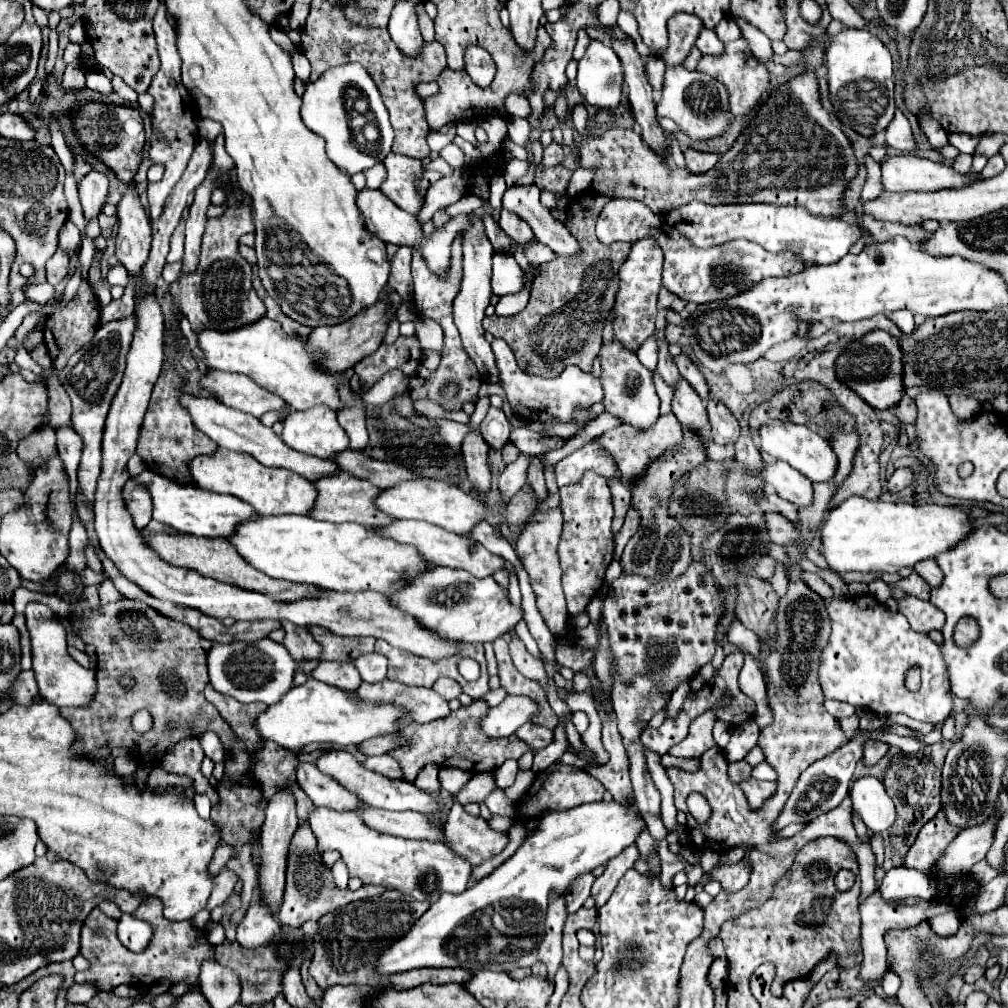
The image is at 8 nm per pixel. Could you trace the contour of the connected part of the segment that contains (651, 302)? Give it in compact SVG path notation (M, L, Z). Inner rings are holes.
M646 237L632 245L632 251L624 265L620 267L620 287L614 301L614 339L620 341L626 349L638 351L638 347L654 333L654 319L656 319L656 301L658 291L662 287L662 249L656 245L654 239Z

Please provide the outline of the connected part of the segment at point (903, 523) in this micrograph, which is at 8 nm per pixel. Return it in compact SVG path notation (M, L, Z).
M852 495L828 511L820 527L820 553L830 571L838 575L850 571L896 573L902 567L914 567L922 559L934 559L964 539L972 531L968 521L972 521L968 513L952 507L892 503Z

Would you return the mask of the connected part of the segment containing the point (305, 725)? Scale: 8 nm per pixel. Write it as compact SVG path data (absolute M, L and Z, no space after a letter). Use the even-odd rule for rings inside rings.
M308 679L304 685L294 685L278 703L270 705L254 719L254 729L262 739L274 741L278 747L292 749L292 753L302 753L308 743L330 741L334 745L360 745L366 739L396 731L394 723L402 713L396 705L354 701L342 689L326 685L322 681Z

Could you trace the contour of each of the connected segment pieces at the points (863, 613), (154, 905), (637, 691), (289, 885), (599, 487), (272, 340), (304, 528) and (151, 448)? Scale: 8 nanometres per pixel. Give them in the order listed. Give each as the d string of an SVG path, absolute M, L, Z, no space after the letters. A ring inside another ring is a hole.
M858 595L848 597L846 601L838 599L826 599L826 609L832 619L832 635L828 645L822 653L820 663L820 685L826 695L826 699L838 699L846 701L854 707L870 709L878 715L890 715L890 713L906 713L912 719L928 721L928 723L942 723L950 711L952 711L952 695L950 695L950 681L946 673L946 665L940 659L940 649L936 643L928 639L924 633L916 633L908 619L902 613L886 611L878 605L876 599L870 599L870 595ZM918 665L922 669L922 687L916 693L910 693L904 687L904 675L908 667Z
M150 897L148 901L142 901L140 907L132 913L134 917L150 923L152 927L152 939L148 947L142 953L130 953L124 949L117 935L118 921L104 915L98 907L92 909L92 913L86 917L82 931L80 931L80 955L90 961L90 969L76 973L76 983L96 983L98 989L110 991L122 983L128 985L152 985L160 979L174 983L186 981L190 989L198 989L198 975L202 961L214 959L214 945L208 941L208 935L202 933L194 921L168 921L162 915L162 905L156 901L156 897Z
M692 561L688 571L680 575L676 581L664 581L664 583L648 583L640 575L628 575L622 573L608 589L608 595L604 599L604 623L608 625L610 633L610 647L612 655L616 659L616 671L614 671L614 685L612 685L612 701L618 715L618 727L624 739L624 747L630 757L630 779L634 787L634 797L640 813L646 819L646 825L650 829L650 835L656 841L666 839L668 829L662 823L660 815L660 793L654 787L648 769L646 759L640 743L642 729L636 727L636 721L648 721L654 711L658 711L664 705L664 699L668 693L672 693L680 679L688 681L692 679L694 671L706 665L714 655L714 643L716 643L716 623L722 615L722 597L718 593L716 581L710 577L708 569L700 561Z
M300 823L292 843L290 843L290 855L288 855L288 877L286 877L286 891L284 891L284 899L280 905L280 923L288 925L288 927L302 927L302 923L306 921L318 921L322 915L326 915L328 911L336 911L346 903L358 901L358 899L368 899L374 895L380 895L384 889L382 887L372 887L372 885L362 885L358 891L340 891L334 887L332 883L332 873L330 869L326 869L322 865L320 855L316 855L316 837L310 831L310 825Z
M588 471L574 483L560 487L560 509L564 515L564 531L558 547L562 565L562 587L568 601L568 613L576 615L588 607L604 583L604 571L614 555L614 535L610 531L612 523L612 499L606 479Z
M260 317L260 321L254 321L252 325L244 325L240 329L202 329L196 335L208 367L248 375L260 387L280 395L288 405L292 405L292 409L304 411L314 405L328 405L336 411L340 409L340 399L336 393L338 375L330 375L316 369L314 357L308 355L304 349L304 339L286 335L278 321Z
M306 515L284 517L256 517L256 521L244 521L236 529L236 537L228 543L248 561L248 565L262 573L286 579L294 583L308 583L334 591L378 591L392 593L402 581L416 571L428 567L414 547L388 541L372 529L356 523L324 523Z
M168 367L160 375L160 379L158 379L158 383L154 387L148 411L144 415L144 423L140 427L136 453L140 455L140 459L146 463L146 467L150 471L160 473L160 475L164 475L164 477L168 477L172 481L190 485L194 481L188 475L188 461L194 459L196 455L214 453L218 449L218 445L208 435L200 433L194 427L188 411L184 407L180 407L180 403L178 403L180 389L182 389L182 377L174 371L174 367Z

